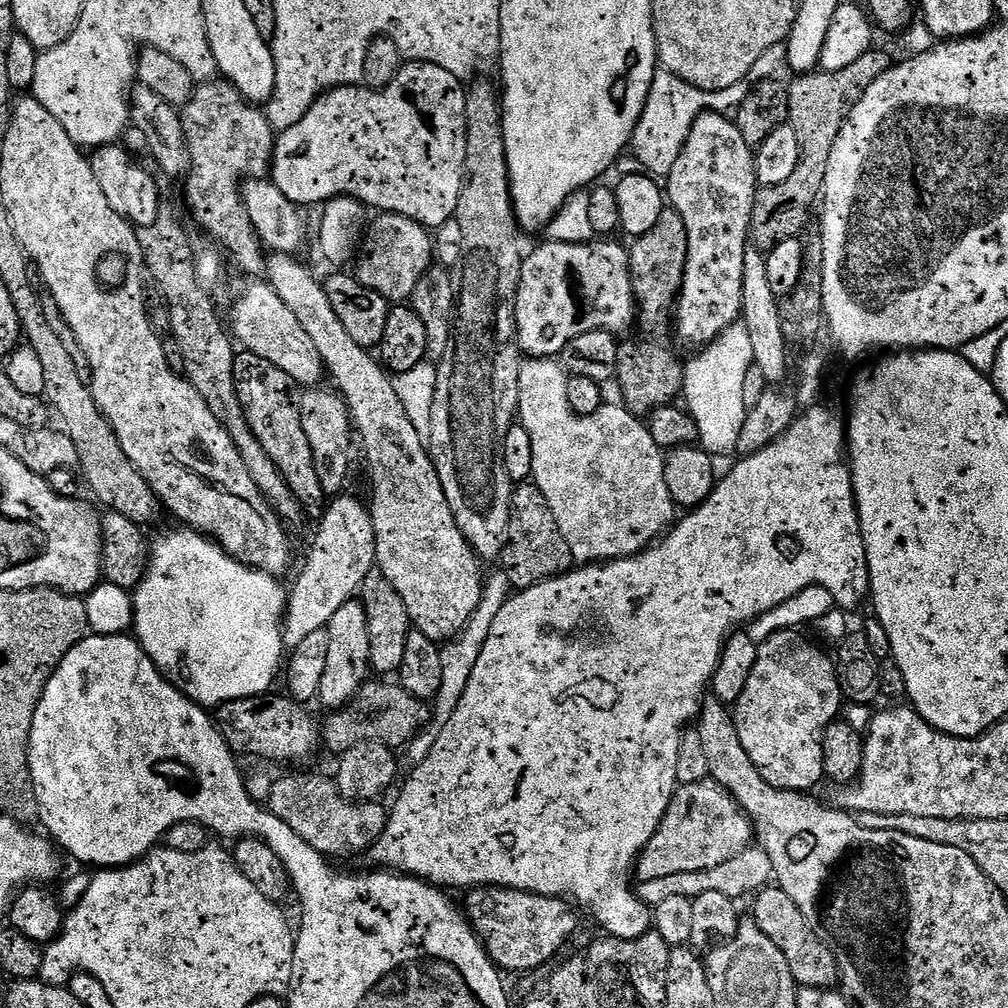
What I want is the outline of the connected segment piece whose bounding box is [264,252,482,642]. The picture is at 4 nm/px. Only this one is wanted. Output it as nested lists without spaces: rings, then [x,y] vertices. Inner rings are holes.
[[[271,253],[264,264],[266,272],[268,268],[266,280],[278,298],[292,311],[302,330],[311,338],[323,367],[329,370],[335,382],[333,385],[343,399],[348,401],[355,435],[358,440],[360,436],[364,443],[364,456],[368,459],[368,480],[372,483],[370,511],[376,539],[375,567],[385,582],[397,592],[397,599],[408,611],[411,627],[433,642],[447,642],[459,635],[479,604],[482,585],[480,576],[476,573],[477,557],[454,522],[436,468],[432,465],[429,449],[422,439],[421,429],[419,432],[416,429],[419,427],[404,416],[395,383],[377,357],[354,342],[343,328],[332,307],[327,289],[294,259],[296,258],[289,253]]]

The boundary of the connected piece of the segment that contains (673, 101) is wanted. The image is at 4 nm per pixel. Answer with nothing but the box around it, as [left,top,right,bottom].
[630,41,787,178]

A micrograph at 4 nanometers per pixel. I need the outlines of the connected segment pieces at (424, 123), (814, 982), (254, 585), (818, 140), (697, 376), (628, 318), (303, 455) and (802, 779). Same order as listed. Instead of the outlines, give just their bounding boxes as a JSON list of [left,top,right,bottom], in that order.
[[270,62,467,230],[751,886,842,989],[134,552,286,710],[750,50,884,254],[682,322,754,458],[514,242,637,358],[234,351,325,513],[734,630,841,793]]

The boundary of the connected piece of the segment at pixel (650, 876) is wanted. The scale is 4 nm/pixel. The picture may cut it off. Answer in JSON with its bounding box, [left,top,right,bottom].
[634,779,754,884]

